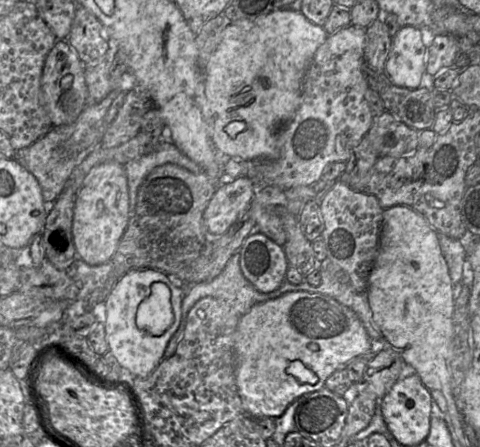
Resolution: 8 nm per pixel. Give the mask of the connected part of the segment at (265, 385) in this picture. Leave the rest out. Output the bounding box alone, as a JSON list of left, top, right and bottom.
[234,291,375,418]

